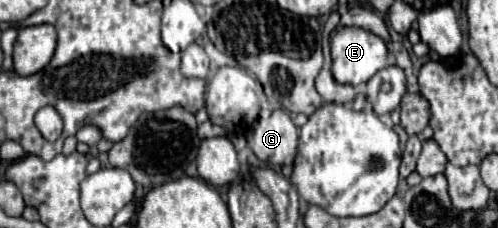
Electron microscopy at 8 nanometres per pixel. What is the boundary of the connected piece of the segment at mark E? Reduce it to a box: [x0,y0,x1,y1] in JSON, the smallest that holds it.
[331,27,391,85]

